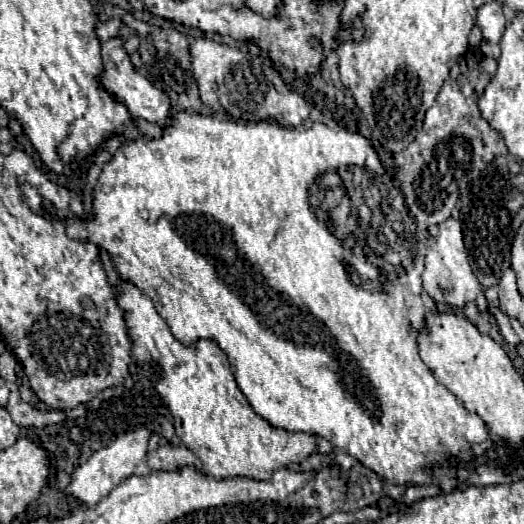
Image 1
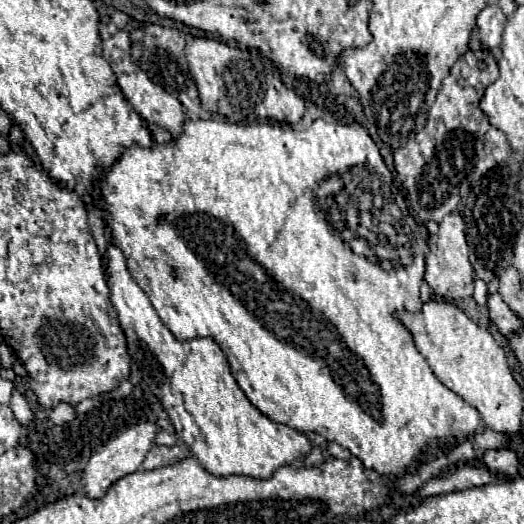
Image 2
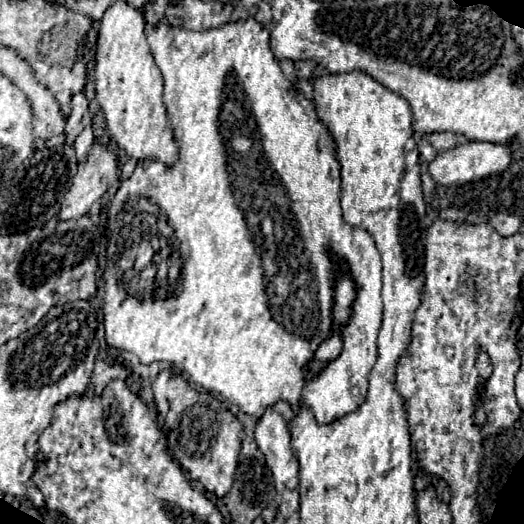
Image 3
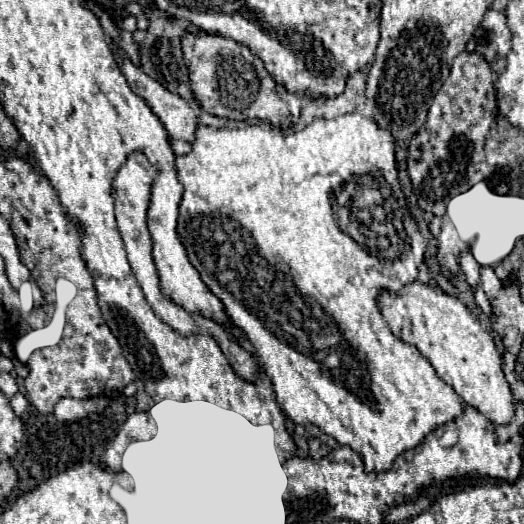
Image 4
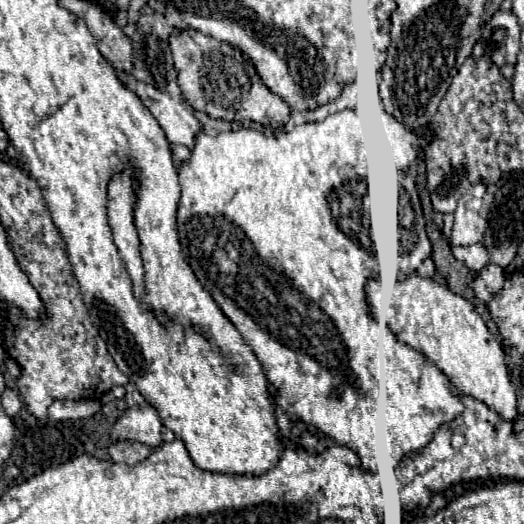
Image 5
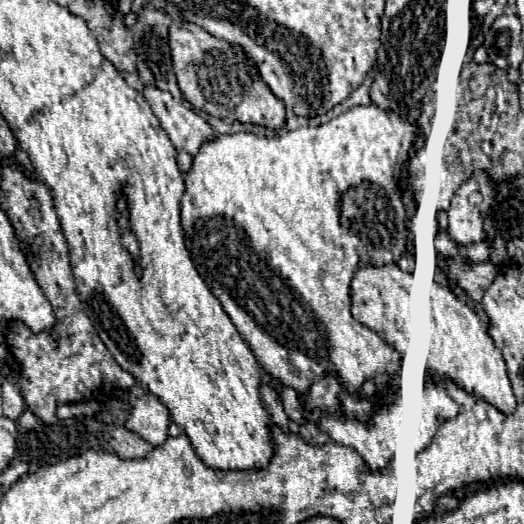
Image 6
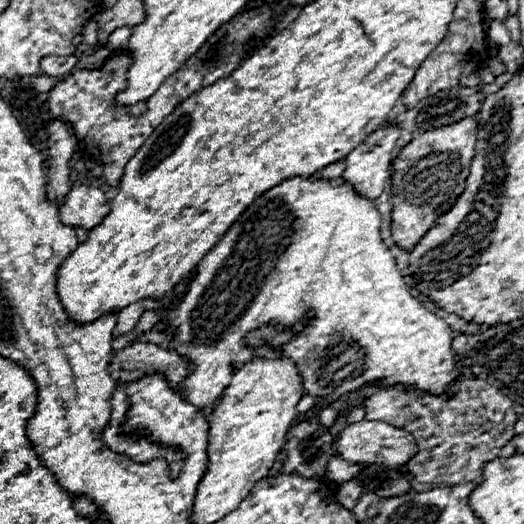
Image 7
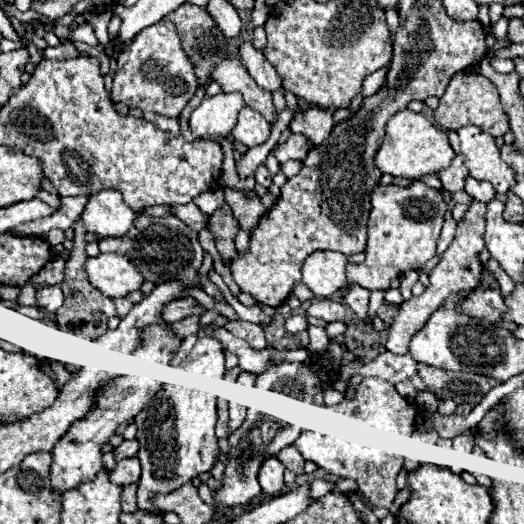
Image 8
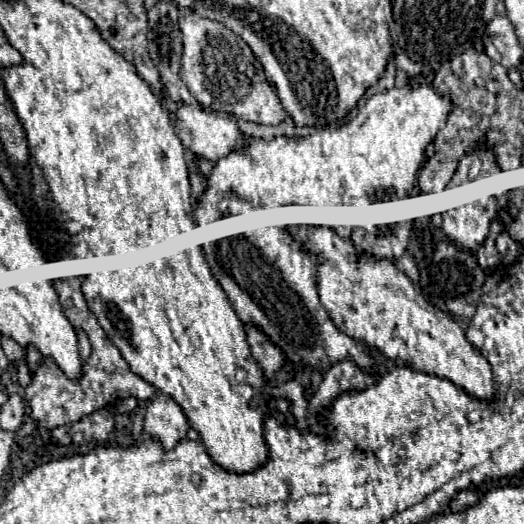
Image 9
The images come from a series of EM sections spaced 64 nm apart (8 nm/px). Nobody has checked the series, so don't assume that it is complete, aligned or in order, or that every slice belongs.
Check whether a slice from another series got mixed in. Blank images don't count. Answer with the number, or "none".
8

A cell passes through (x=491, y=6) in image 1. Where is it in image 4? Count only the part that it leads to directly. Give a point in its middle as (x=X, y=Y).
(x=493, y=38)

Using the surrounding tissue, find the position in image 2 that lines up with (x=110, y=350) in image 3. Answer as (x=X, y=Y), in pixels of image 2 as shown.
(x=354, y=113)

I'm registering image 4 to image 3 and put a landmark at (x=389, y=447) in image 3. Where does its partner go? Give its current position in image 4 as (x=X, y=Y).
(x=63, y=159)

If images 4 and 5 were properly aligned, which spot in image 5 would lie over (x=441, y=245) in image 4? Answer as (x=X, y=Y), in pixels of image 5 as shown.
(x=451, y=245)

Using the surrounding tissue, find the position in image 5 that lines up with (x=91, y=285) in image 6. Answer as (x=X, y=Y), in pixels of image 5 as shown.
(x=91, y=286)

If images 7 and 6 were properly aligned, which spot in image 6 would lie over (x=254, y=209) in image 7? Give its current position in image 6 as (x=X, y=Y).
(x=200, y=254)

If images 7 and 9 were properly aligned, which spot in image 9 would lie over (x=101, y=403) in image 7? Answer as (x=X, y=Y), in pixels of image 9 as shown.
(x=355, y=465)

